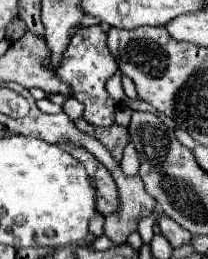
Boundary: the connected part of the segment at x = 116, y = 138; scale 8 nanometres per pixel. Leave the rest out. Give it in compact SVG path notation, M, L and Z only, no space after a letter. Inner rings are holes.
M78 119L74 121L76 127L92 137L96 137L110 153L116 161L122 159L122 151L124 151L124 145L128 141L128 129L120 127L120 125L112 125L112 127L96 127L96 125L90 125L86 123L84 119Z

